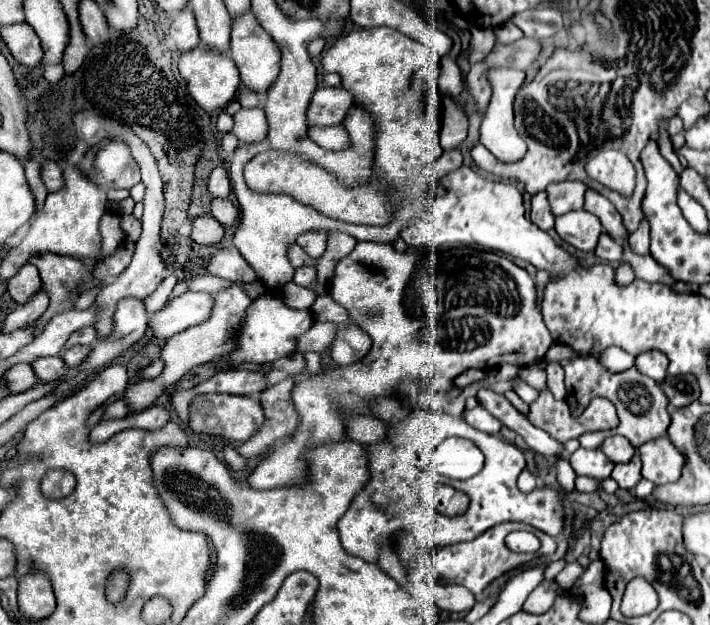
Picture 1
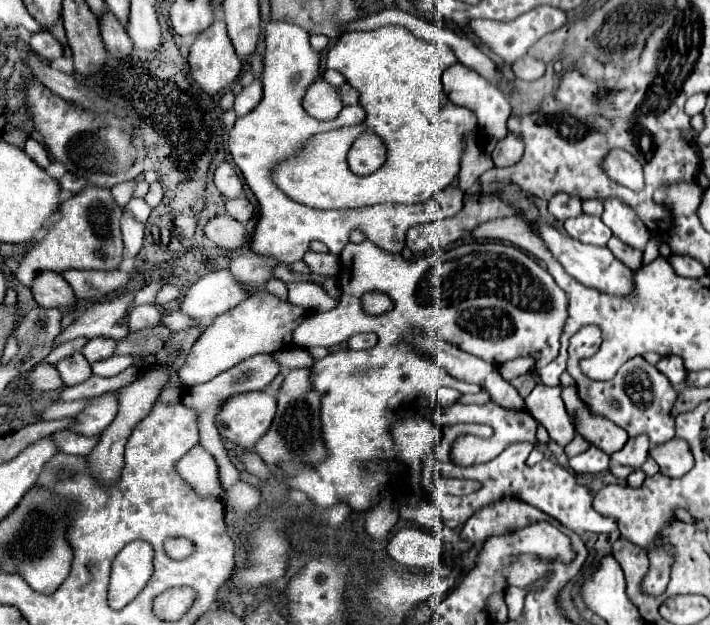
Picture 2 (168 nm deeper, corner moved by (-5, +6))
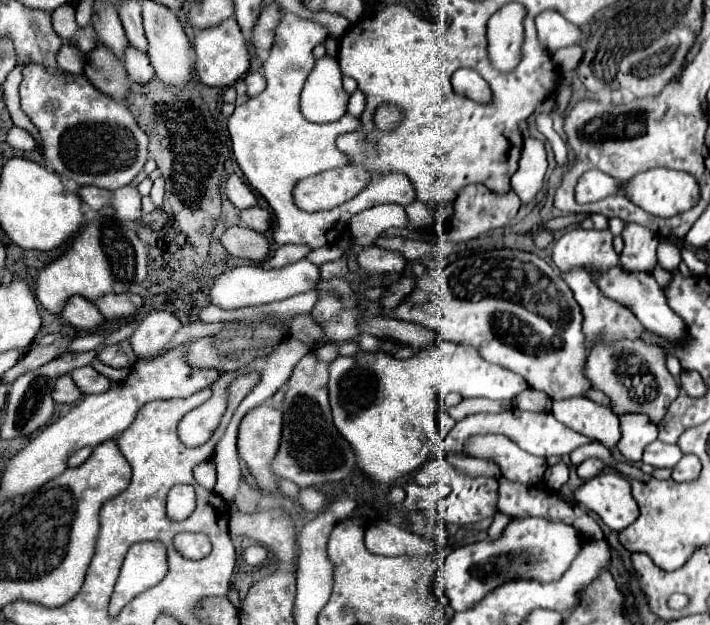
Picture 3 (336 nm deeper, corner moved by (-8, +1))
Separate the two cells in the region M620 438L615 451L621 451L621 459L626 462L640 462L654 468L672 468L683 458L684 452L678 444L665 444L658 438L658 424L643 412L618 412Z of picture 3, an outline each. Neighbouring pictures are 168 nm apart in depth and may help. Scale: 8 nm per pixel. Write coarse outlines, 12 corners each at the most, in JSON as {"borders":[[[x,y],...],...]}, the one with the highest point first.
{"borders":[[[618,412],[623,461],[641,463],[658,438],[658,424],[643,412]],[[659,438],[645,447],[642,462],[672,468],[684,456],[678,444]]]}

